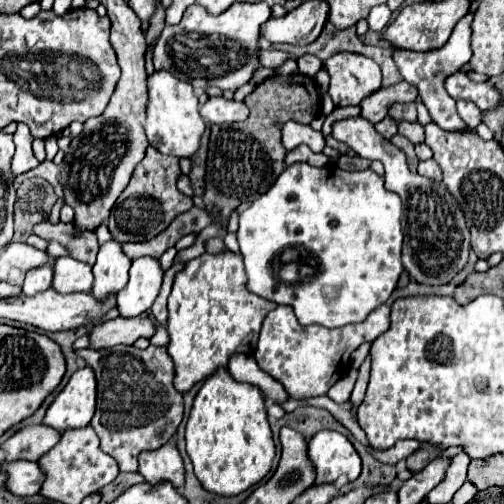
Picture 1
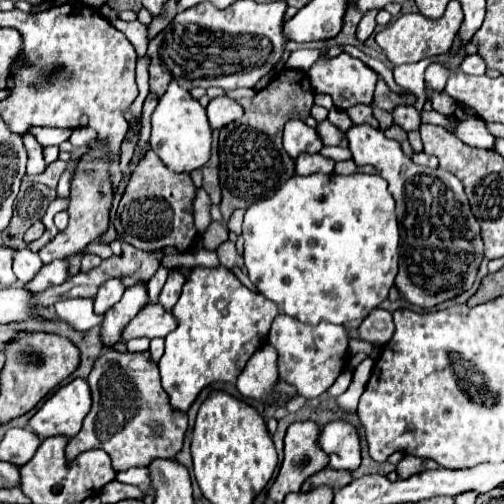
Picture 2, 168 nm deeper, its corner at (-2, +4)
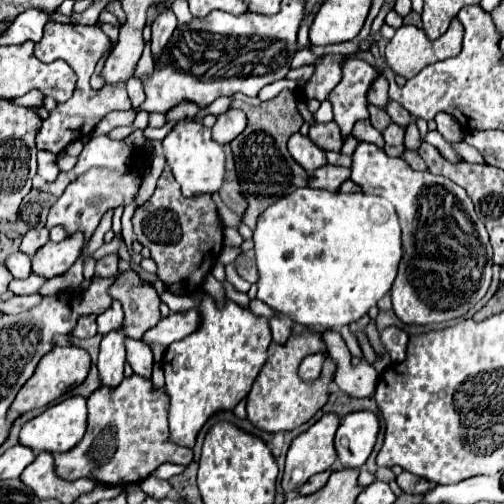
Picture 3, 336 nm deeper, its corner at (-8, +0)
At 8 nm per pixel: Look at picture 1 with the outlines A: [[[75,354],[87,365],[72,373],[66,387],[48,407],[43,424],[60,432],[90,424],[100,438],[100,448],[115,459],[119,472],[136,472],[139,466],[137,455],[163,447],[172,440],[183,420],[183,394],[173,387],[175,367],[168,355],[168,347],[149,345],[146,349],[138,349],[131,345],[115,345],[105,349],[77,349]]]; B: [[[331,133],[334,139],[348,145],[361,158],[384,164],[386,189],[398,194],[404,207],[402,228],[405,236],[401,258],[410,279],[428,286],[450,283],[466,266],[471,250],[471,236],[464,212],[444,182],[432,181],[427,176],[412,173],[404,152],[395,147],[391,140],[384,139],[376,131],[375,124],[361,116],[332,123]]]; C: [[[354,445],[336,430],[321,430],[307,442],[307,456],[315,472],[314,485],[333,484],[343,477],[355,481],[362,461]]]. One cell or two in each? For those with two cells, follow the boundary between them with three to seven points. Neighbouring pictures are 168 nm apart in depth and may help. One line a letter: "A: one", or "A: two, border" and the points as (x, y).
A: two, border (87, 363), (95, 375), (96, 382), (95, 410), (89, 421), (90, 423)
B: one
C: one

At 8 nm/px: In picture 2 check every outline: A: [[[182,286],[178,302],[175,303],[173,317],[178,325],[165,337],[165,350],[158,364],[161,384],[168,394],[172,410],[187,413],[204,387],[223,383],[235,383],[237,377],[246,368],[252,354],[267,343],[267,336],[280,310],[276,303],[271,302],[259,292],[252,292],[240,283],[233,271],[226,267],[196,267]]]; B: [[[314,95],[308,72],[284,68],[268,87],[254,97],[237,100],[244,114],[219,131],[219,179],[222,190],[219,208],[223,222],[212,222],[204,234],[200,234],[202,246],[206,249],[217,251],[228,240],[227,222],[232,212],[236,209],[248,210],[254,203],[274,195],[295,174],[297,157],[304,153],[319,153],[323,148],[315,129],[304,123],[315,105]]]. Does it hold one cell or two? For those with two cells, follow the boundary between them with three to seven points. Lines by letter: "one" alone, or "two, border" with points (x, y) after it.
A: one
B: two, border (303, 120), (291, 118), (282, 129), (282, 147), (294, 160)

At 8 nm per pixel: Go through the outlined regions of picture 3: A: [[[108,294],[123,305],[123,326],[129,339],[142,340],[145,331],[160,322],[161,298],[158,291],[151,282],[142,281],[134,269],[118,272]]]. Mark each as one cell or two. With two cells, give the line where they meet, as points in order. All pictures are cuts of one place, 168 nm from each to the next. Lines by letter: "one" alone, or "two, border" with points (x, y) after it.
A: one

